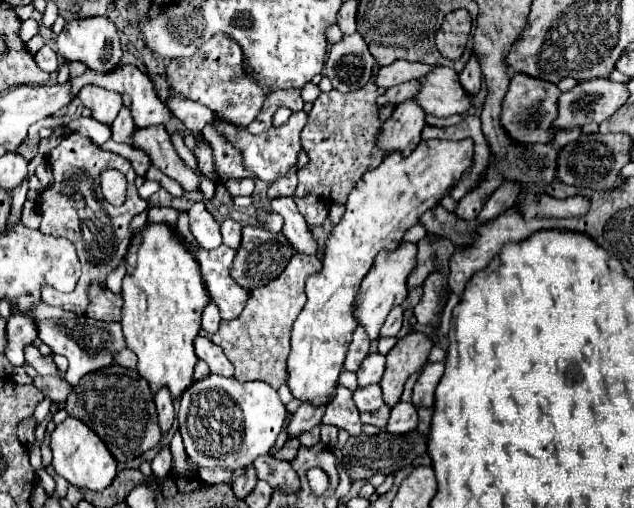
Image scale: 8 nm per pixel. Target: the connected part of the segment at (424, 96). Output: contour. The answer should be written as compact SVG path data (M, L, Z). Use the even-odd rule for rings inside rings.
M435 67L417 81L421 89L413 101L429 115L461 115L473 107L473 99L461 89L459 75L449 67Z

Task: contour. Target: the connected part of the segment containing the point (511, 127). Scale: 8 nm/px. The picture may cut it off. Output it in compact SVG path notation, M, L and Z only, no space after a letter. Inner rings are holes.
M521 73L513 77L501 109L501 125L507 131L507 135L517 143L551 143L557 133L557 129L553 127L553 121L557 117L559 95L561 95L561 89L553 83L535 81Z

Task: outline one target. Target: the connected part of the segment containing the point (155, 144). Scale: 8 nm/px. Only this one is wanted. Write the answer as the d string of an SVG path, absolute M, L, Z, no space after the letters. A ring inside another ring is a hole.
M155 125L153 129L135 129L135 145L143 149L151 163L159 167L165 175L175 179L185 191L197 191L199 189L199 177L193 169L189 169L183 159L173 149L173 143L169 139L169 133L163 125Z

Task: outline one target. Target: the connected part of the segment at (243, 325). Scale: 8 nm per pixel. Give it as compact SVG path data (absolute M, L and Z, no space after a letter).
M295 253L275 281L251 291L249 301L237 319L221 321L221 327L211 341L219 345L233 363L237 381L263 381L273 389L279 389L285 383L291 325L305 305L305 279L317 271L321 271L321 259L317 255Z

